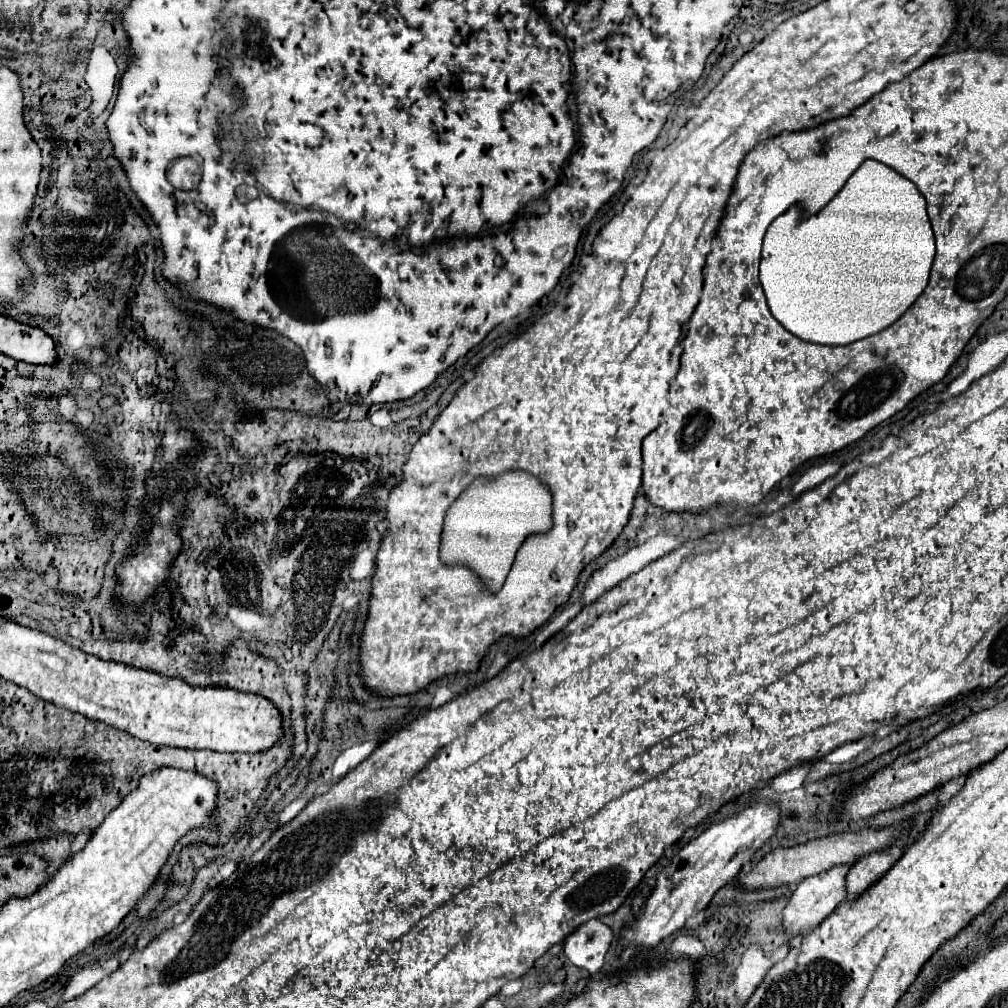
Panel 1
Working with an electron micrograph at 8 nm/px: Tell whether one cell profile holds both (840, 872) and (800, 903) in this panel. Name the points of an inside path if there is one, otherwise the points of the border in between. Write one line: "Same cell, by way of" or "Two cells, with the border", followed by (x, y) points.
Same cell, by way of (804, 894)

